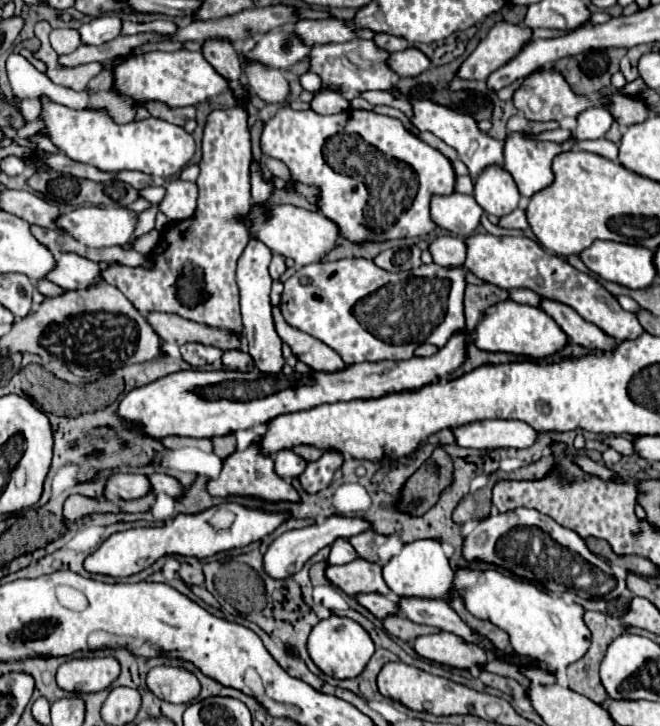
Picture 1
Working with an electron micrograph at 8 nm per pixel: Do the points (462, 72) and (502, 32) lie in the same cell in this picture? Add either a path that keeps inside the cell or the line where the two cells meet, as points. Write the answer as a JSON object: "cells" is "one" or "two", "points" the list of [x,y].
{"cells":"one","points":[[465,67],[487,55]]}

